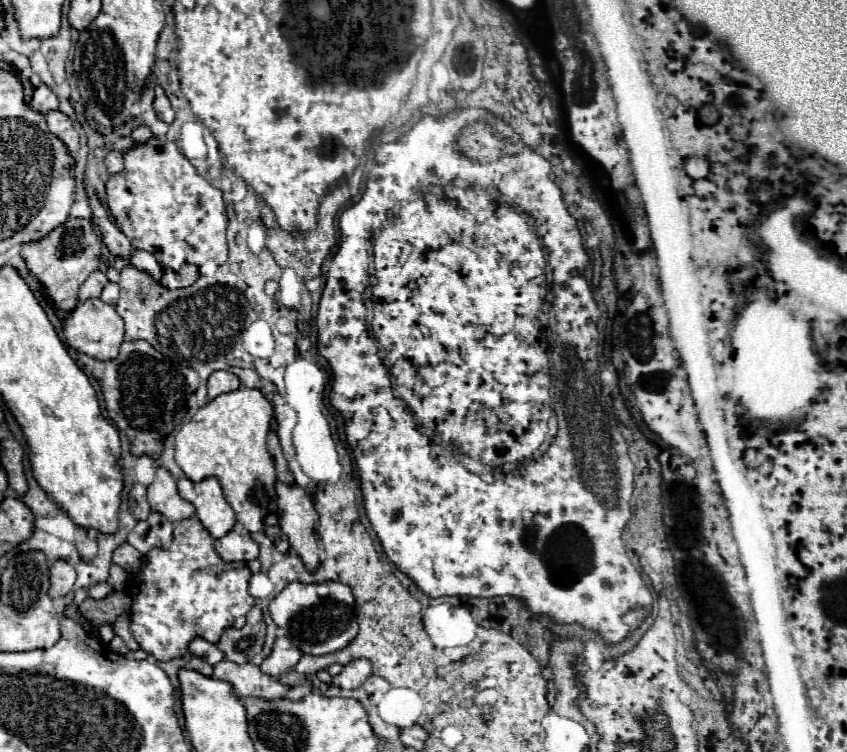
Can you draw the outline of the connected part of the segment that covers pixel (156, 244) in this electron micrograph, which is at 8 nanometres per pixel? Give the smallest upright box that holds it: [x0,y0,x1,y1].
[107,137,227,271]

